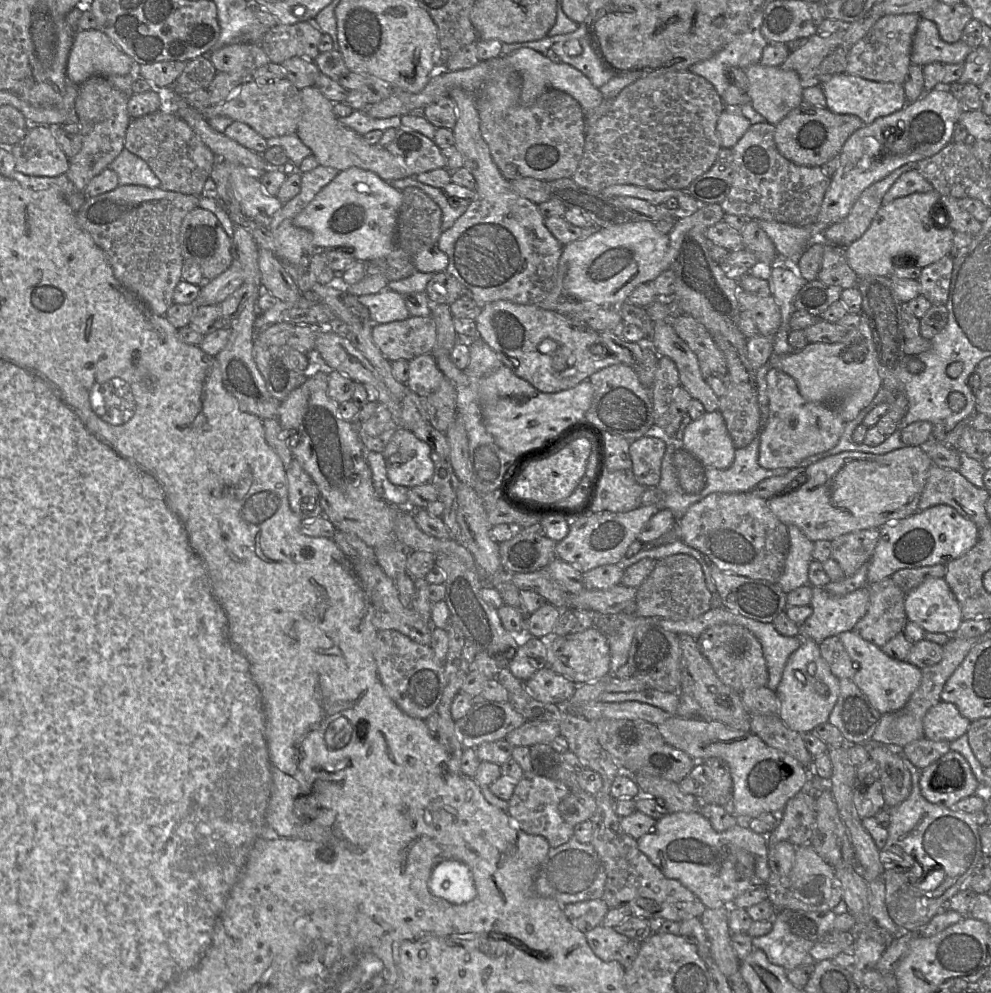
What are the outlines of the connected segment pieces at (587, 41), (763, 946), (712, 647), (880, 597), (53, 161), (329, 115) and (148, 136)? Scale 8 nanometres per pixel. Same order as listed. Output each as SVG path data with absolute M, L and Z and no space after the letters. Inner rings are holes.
M579 24L572 33L547 36L535 41L503 43L502 55L508 55L524 47L544 55L549 49L553 50L563 63L581 71L598 89L613 77L610 66L604 63L600 54L597 54L584 24Z
M785 908L777 912L773 928L767 935L752 937L753 948L764 951L772 964L781 966L786 971L798 966L813 966L816 962L810 954L815 943L791 932L789 911L791 910Z
M721 624L705 630L697 639L699 651L711 664L718 678L737 693L767 686L769 674L762 645L748 629L730 624Z
M891 577L868 586L870 595L867 611L852 631L881 648L901 633L908 621L904 604L906 594Z
M49 125L31 126L29 132L10 151L16 162L16 169L29 176L54 177L65 174L70 159L58 145Z
M316 87L301 89L302 117L296 134L311 149L319 165L344 171L357 167L376 173L385 181L403 179L408 176L405 166L387 148L369 144L362 135L343 125L334 112L334 105Z
M158 110L131 118L127 128L125 148L142 158L160 179L160 188L182 194L202 195L205 182L210 178L217 156L175 113Z

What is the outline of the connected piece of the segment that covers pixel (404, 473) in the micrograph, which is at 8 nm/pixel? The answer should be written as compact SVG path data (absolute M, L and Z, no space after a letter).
M398 427L381 454L392 484L411 489L431 482L435 469L431 448L409 429Z

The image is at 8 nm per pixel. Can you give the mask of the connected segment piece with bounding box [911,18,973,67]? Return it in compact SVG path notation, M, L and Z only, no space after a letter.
M920 18L913 38L911 63L921 67L933 62L941 64L964 63L972 49L962 41L944 42L940 38L935 23Z

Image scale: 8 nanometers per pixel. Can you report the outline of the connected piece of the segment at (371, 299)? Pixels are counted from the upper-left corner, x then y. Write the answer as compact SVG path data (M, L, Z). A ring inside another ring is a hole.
M388 288L376 294L359 296L358 300L368 308L374 324L405 320L411 316L404 296Z

